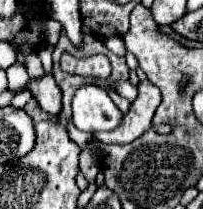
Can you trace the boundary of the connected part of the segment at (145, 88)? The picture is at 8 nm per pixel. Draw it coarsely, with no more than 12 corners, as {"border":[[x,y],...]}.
{"border":[[141,80],[123,124],[95,132],[103,144],[127,144],[151,128],[159,88]]}

